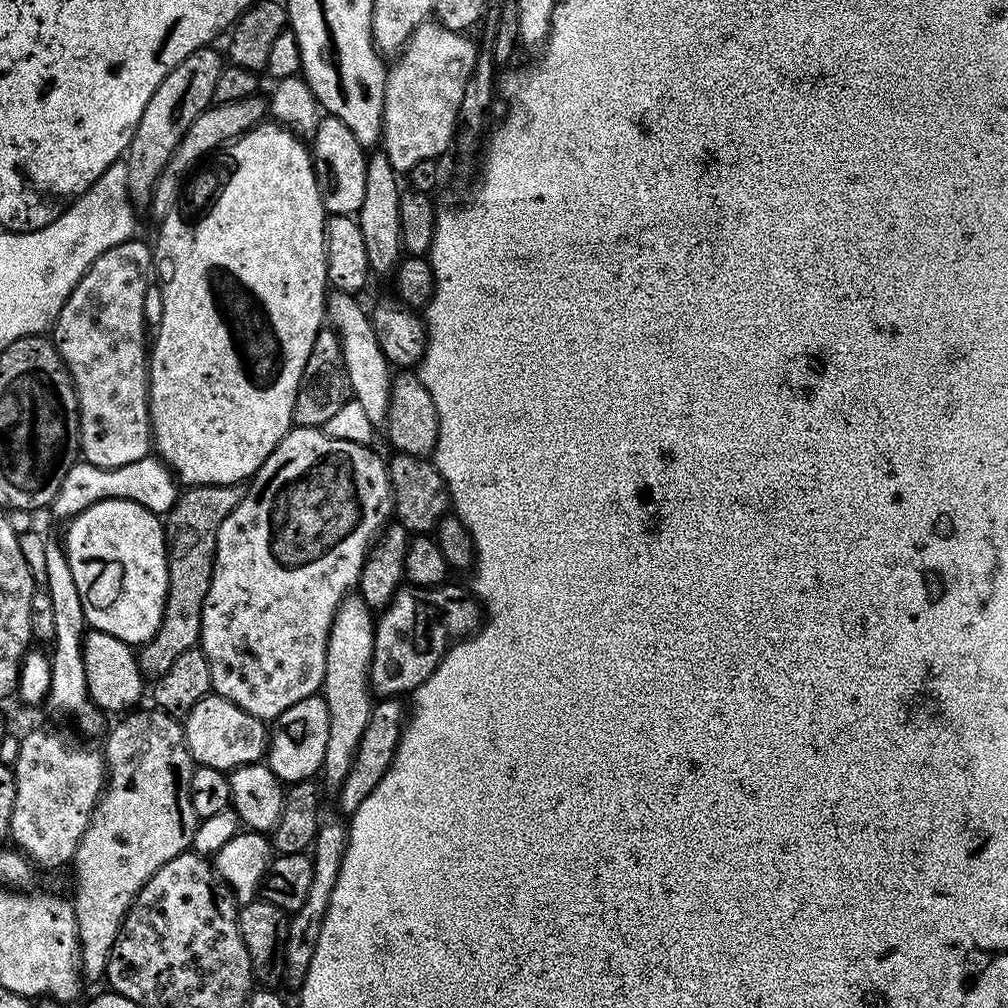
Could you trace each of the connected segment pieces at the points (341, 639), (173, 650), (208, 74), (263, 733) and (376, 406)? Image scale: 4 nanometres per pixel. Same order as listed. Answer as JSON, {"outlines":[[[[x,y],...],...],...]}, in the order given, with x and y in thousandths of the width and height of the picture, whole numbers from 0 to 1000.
{"outlines":[[[[355,589],[342,591],[329,614],[323,645],[319,689],[327,704],[327,729],[323,735],[323,752],[319,763],[319,778],[322,783],[333,784],[340,778],[343,768],[353,755],[355,736],[359,736],[359,728],[363,728],[363,720],[369,711],[371,688],[367,682],[367,668],[372,632],[373,615],[370,604]]],[[[238,480],[187,482],[176,491],[174,502],[165,509],[163,530],[167,534],[167,588],[163,612],[153,633],[137,647],[139,664],[144,672],[165,669],[180,649],[197,640],[200,601],[212,569],[216,526],[220,518],[224,518],[224,510],[240,498],[242,490],[243,485]]],[[[213,47],[197,48],[188,54],[165,77],[161,77],[161,85],[149,93],[149,101],[145,101],[145,109],[141,109],[141,117],[137,117],[137,125],[133,129],[133,137],[125,152],[127,160],[127,195],[132,203],[150,203],[151,189],[155,187],[161,169],[169,161],[177,141],[188,129],[192,117],[210,106],[213,97],[213,85],[222,71],[224,60],[213,52]]],[[[213,688],[200,691],[196,696],[192,696],[181,717],[185,740],[191,755],[199,762],[211,762],[227,767],[236,760],[257,758],[263,753],[268,729],[263,715],[244,708],[244,704],[232,700],[232,696],[224,692]]],[[[326,289],[323,295],[323,317],[328,328],[337,335],[341,362],[345,372],[348,392],[359,401],[370,423],[377,423],[385,416],[385,400],[389,398],[389,374],[385,356],[377,346],[369,314],[347,290]]]]}

